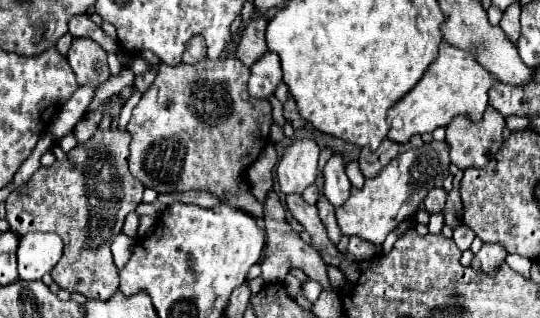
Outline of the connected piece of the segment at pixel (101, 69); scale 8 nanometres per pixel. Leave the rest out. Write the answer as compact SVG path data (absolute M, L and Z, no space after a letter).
M73 38L67 58L73 72L77 74L79 86L87 82L103 84L111 76L107 66L107 52L91 38Z

